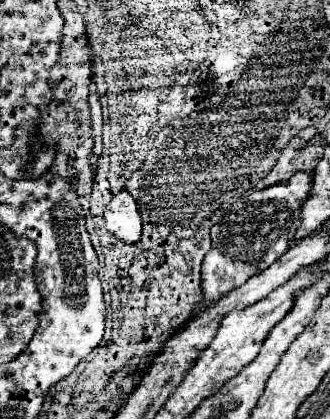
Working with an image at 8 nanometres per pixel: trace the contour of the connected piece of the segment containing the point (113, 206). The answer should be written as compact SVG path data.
M121 191L111 199L111 203L105 207L103 217L105 217L107 231L115 235L119 241L127 245L139 241L143 223L141 223L137 203L127 191Z

